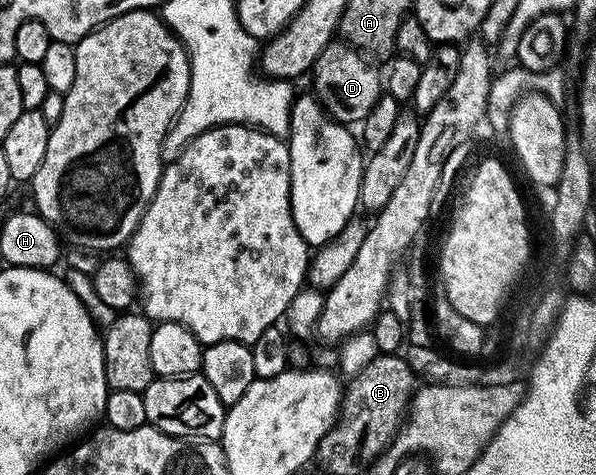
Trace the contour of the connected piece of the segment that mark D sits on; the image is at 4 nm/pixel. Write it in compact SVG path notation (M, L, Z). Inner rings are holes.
M343 40L332 41L324 49L322 56L318 56L315 66L310 71L313 86L311 89L315 97L320 99L320 105L337 122L363 123L364 118L370 116L370 108L378 104L378 100L382 97L382 74L381 71L379 74L371 64L373 65L365 55Z

